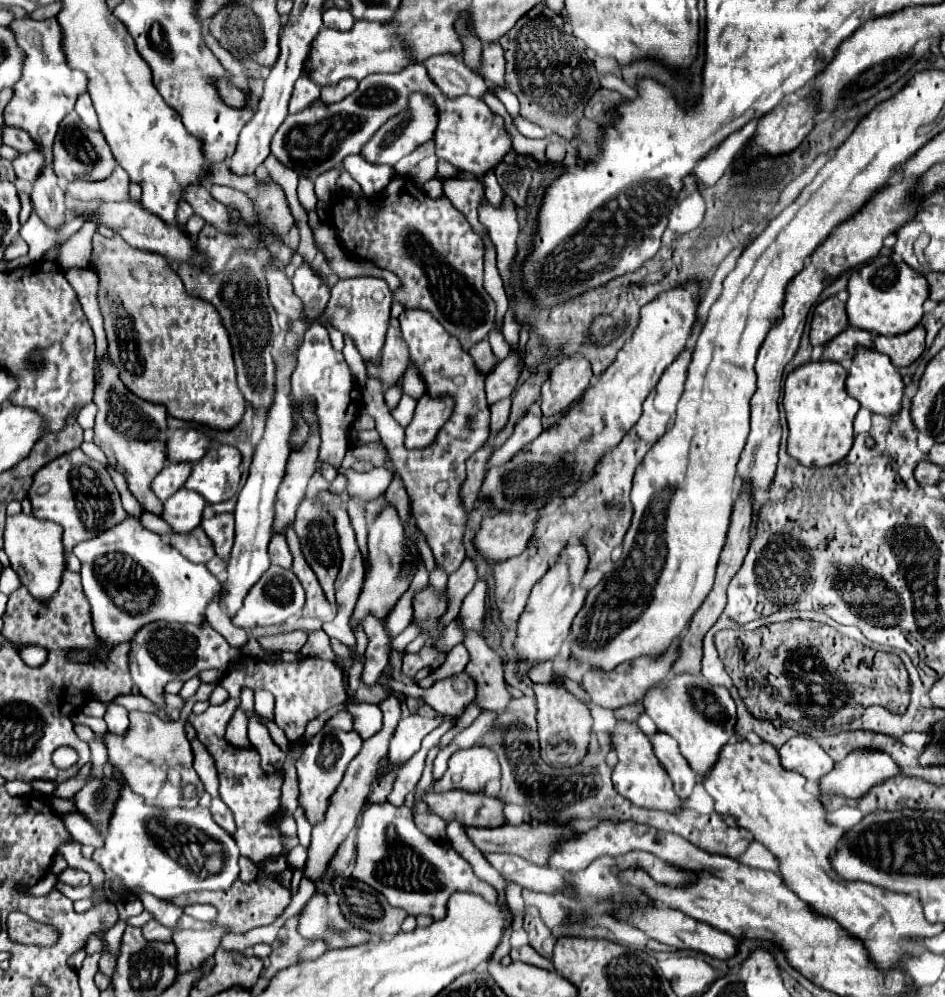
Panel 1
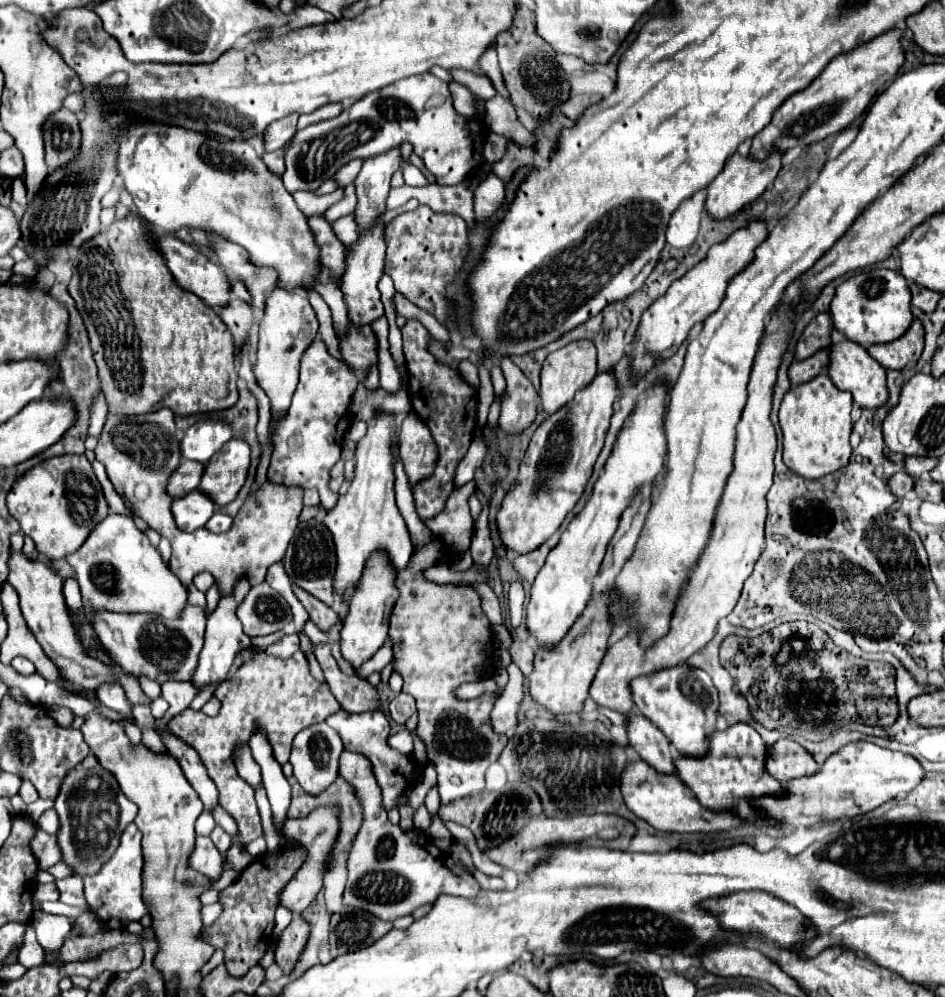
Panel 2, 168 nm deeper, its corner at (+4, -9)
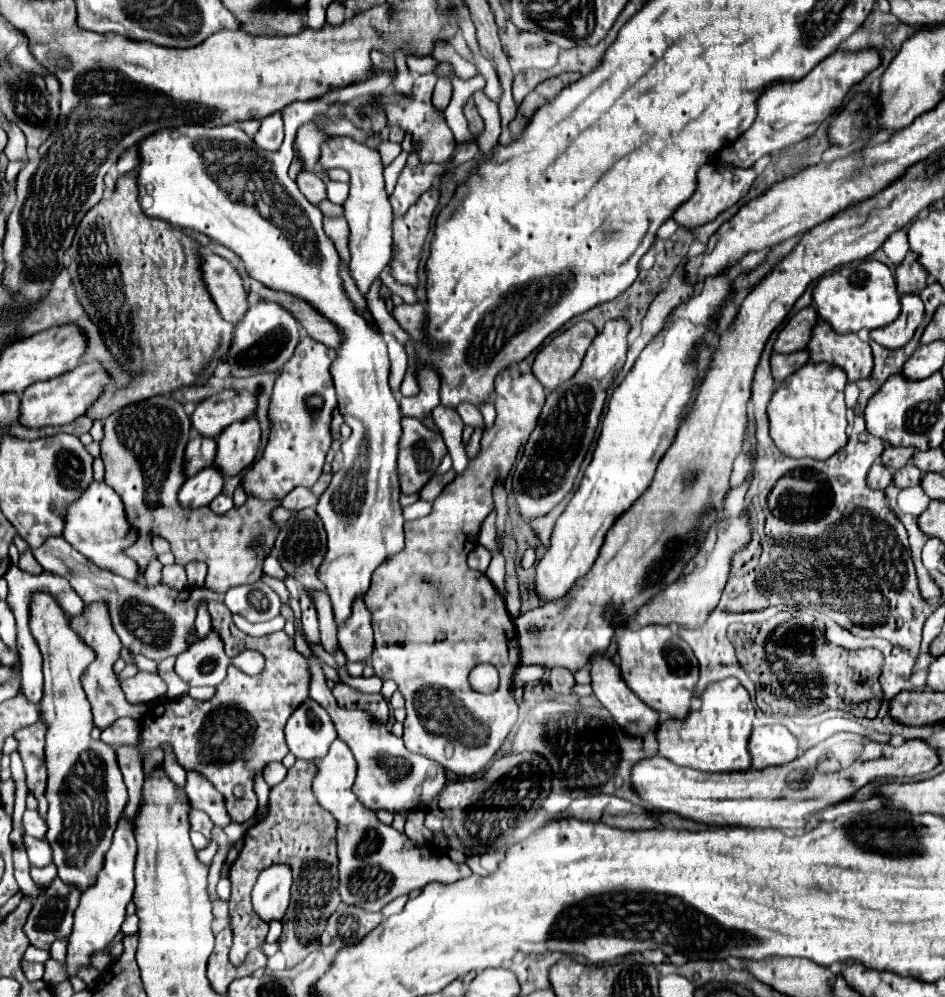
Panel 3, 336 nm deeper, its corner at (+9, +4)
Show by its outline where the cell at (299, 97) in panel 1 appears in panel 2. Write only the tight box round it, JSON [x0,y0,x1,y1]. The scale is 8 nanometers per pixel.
[264,113,298,153]

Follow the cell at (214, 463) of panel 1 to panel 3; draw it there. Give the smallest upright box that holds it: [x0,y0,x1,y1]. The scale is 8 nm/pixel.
[213,416,261,478]

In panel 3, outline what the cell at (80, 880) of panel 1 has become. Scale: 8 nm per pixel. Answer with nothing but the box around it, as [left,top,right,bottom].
[23,878,79,950]

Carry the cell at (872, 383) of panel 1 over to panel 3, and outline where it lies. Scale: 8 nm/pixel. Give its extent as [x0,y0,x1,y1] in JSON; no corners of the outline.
[807,322,873,382]

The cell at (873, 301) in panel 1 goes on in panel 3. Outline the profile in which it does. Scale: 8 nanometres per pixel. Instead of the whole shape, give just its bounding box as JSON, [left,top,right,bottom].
[813,260,901,334]

